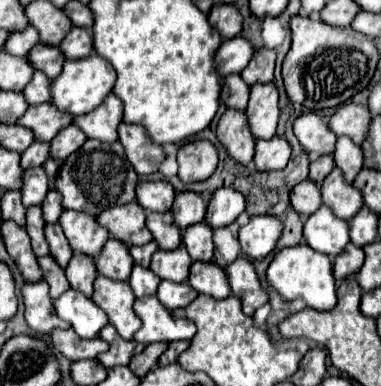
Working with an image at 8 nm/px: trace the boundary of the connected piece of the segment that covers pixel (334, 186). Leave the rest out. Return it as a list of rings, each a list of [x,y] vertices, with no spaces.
[[[334,168],[320,186],[322,204],[332,208],[334,216],[340,220],[350,220],[356,216],[356,212],[362,208],[362,196],[360,190],[356,190],[352,184],[344,182],[342,172]]]

